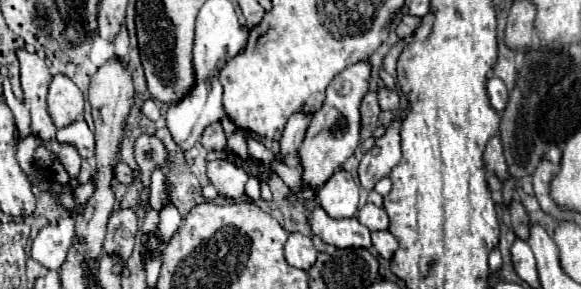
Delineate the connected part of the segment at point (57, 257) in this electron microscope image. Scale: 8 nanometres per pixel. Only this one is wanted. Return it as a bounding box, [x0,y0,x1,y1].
[31,208,75,270]

